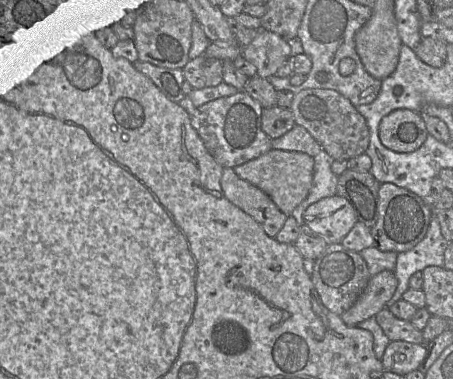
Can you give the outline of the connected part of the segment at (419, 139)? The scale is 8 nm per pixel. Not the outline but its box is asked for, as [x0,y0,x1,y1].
[379,110,428,153]

